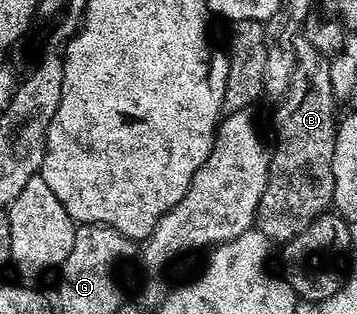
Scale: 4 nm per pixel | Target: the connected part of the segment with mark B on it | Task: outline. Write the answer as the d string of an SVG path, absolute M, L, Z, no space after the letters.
M305 40L296 43L296 67L288 95L276 110L276 146L271 147L266 192L258 200L255 229L267 236L269 243L283 244L298 232L306 232L319 214L332 206L334 192L334 144L338 99L330 88L330 61Z

